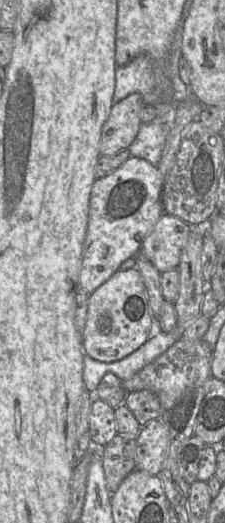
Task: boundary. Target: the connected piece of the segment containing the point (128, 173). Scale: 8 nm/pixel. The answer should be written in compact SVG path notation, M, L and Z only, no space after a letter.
M134 156L127 158L120 167L109 175L94 181L89 199L88 223L79 275L81 289L91 294L118 271L125 260L137 256L144 239L152 231L163 213L166 213L162 205L162 190L163 178L157 166Z

